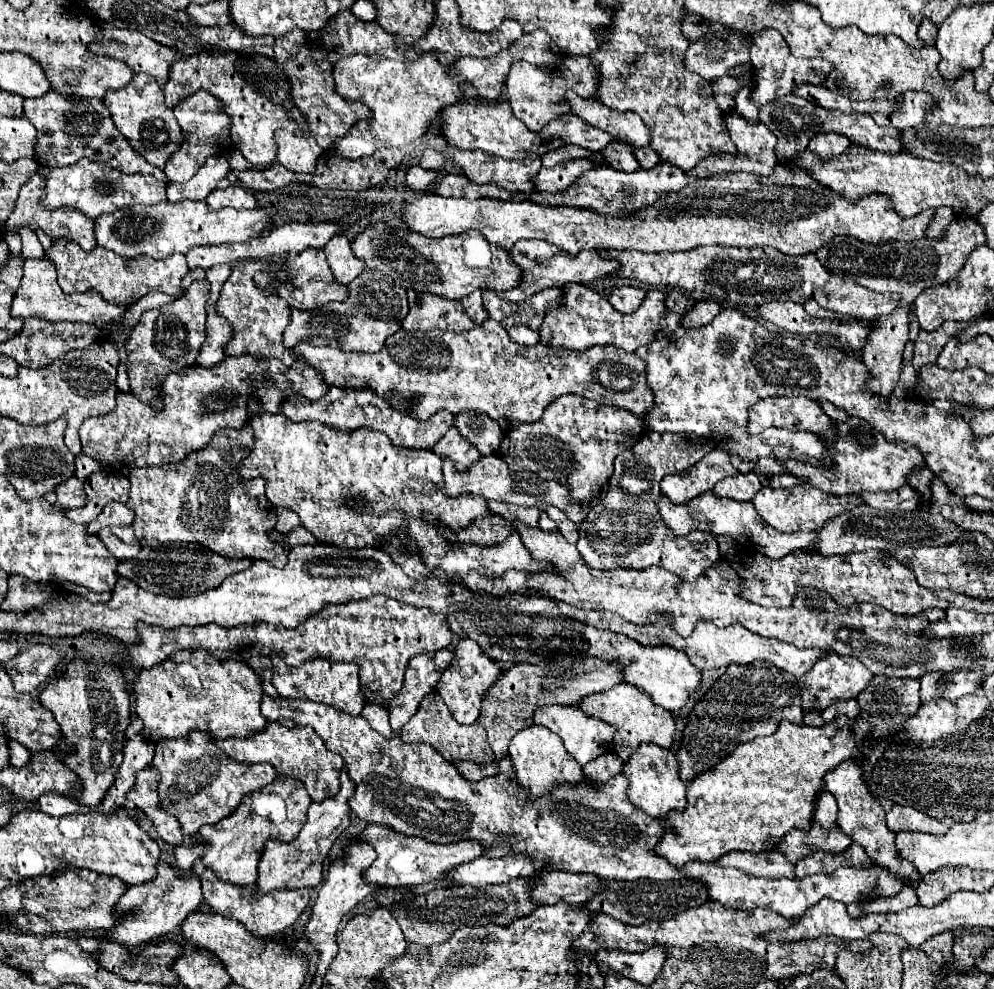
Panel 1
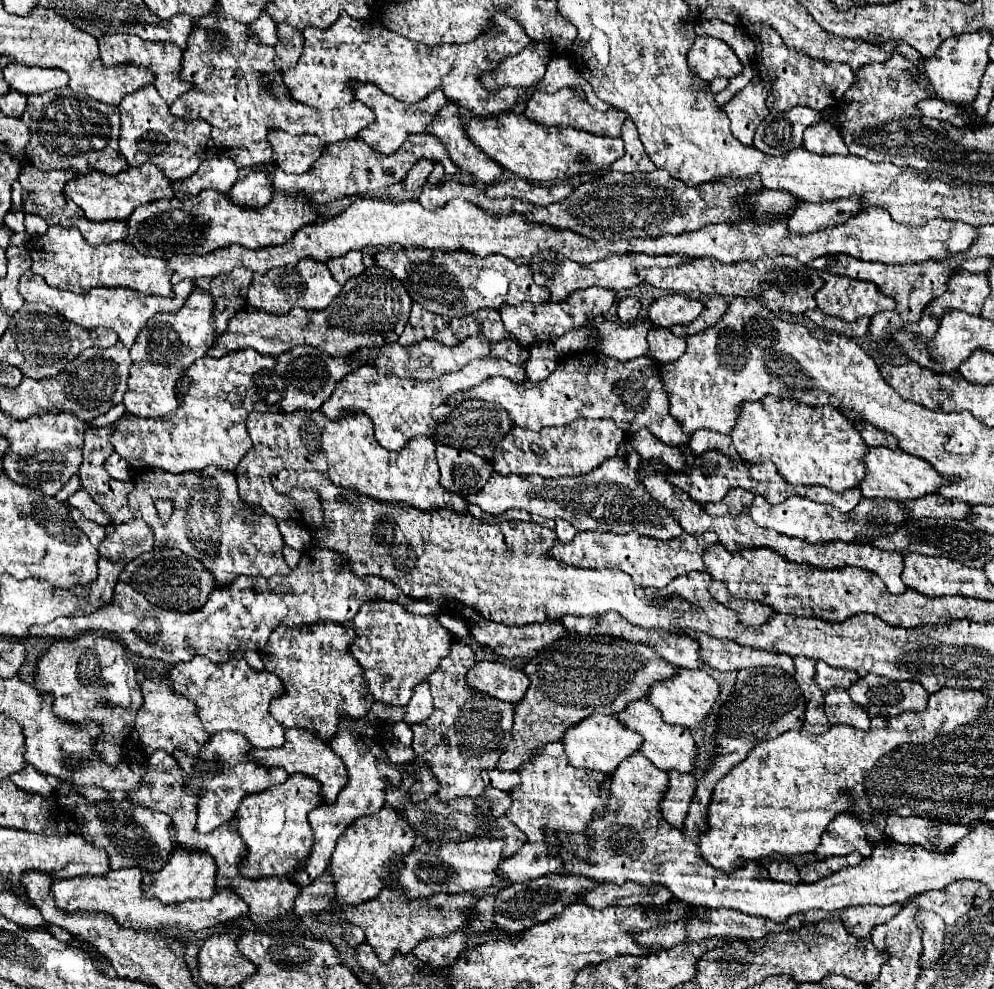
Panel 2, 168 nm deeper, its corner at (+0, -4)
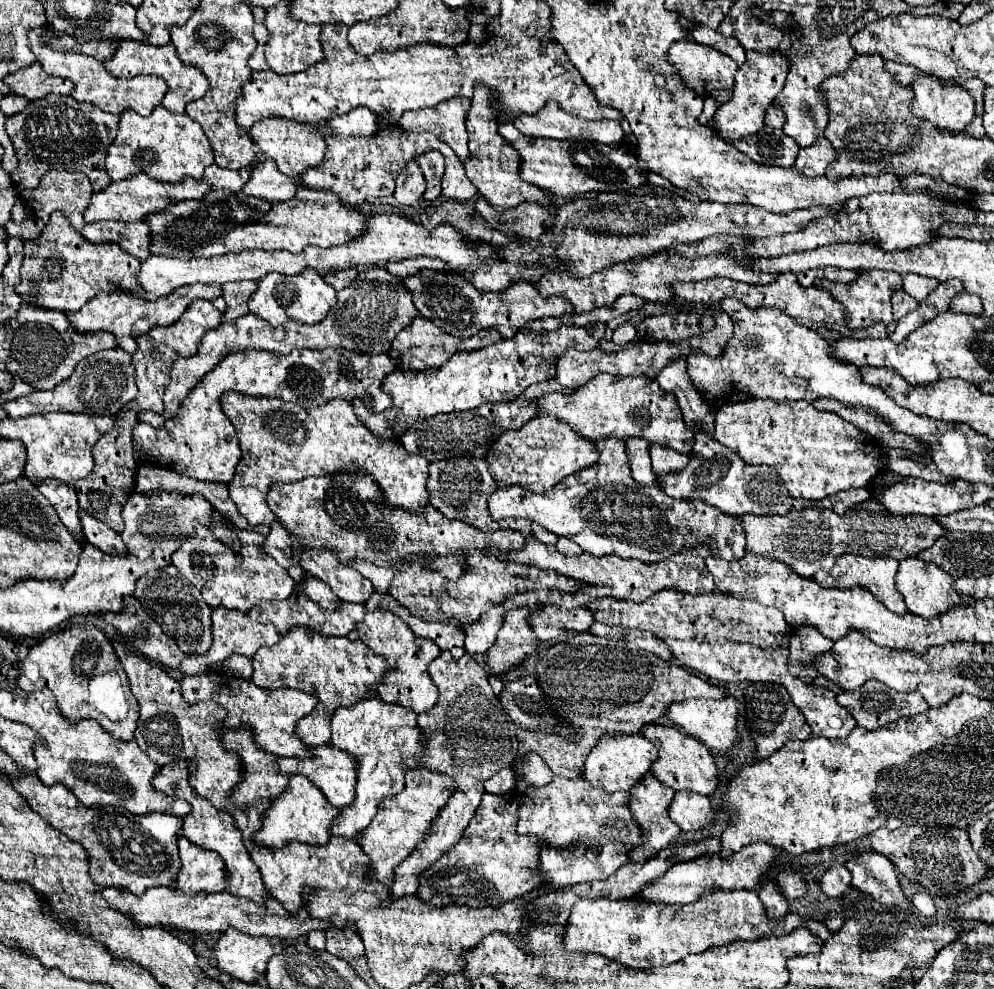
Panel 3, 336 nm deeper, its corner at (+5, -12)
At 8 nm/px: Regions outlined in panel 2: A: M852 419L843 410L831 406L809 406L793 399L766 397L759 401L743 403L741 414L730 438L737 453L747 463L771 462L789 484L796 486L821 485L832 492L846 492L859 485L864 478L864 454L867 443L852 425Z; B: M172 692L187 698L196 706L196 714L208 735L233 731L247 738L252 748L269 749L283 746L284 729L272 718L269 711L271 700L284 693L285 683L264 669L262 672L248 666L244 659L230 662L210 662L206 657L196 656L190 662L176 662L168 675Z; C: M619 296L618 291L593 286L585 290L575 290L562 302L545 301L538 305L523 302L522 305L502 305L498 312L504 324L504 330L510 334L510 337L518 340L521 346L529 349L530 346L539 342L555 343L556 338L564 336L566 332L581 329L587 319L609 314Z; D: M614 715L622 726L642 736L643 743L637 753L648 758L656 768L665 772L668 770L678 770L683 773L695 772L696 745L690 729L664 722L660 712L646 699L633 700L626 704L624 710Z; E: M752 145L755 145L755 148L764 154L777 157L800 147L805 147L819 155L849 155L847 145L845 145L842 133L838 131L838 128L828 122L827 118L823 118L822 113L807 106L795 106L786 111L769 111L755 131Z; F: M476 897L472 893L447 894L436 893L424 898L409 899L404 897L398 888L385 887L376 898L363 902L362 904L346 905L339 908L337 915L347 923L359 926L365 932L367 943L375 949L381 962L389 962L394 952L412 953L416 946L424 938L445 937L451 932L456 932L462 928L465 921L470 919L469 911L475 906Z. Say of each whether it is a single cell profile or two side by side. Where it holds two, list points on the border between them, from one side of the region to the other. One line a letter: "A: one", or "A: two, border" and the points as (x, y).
A: one
B: one
C: one
D: one
E: two, border (823, 118), (817, 123), (812, 124), (803, 133), (802, 146)
F: one

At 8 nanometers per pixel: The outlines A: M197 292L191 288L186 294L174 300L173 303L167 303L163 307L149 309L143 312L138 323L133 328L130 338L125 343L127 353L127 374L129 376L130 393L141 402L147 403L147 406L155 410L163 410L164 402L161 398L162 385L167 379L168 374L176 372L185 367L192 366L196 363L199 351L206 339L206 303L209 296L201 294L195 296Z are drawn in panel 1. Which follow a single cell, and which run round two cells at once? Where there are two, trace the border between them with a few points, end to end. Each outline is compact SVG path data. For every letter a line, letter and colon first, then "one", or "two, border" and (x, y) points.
A: one

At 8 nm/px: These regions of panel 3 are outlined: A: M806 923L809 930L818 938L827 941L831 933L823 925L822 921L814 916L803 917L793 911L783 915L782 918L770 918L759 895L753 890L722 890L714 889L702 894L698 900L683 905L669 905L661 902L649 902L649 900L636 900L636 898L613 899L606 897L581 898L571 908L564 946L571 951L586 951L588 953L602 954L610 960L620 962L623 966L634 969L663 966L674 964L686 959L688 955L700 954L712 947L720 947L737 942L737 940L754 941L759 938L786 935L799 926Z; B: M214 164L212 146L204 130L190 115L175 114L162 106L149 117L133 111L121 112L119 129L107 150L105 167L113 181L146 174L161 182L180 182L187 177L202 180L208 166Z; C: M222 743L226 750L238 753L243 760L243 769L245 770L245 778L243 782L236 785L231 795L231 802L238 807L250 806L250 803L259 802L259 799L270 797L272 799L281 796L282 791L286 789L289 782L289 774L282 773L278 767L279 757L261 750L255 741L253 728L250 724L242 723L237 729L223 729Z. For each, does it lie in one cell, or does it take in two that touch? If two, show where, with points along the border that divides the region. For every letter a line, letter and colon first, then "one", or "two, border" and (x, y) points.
A: one
B: one
C: one

